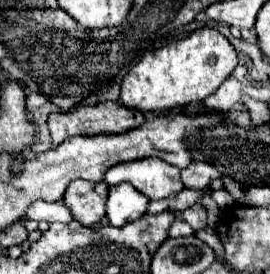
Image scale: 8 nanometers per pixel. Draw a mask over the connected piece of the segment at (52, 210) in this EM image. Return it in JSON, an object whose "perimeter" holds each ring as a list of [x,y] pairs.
{"perimeter":[[[58,201],[58,203],[32,203],[32,207],[28,207],[28,215],[24,215],[24,221],[48,221],[48,223],[70,223],[72,213],[68,211],[68,207]]]}

